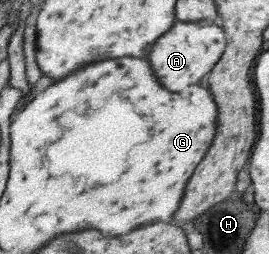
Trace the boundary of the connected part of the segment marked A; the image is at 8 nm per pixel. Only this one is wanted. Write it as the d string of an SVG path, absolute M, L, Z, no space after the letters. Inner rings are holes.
M202 20L202 22L184 22L178 21L174 28L168 31L168 34L160 36L156 40L156 46L152 46L152 52L148 54L148 60L152 64L154 74L158 76L160 84L168 86L170 90L176 90L180 84L182 88L198 82L210 72L214 65L220 60L225 51L225 34L220 26Z

